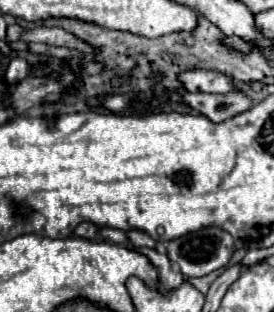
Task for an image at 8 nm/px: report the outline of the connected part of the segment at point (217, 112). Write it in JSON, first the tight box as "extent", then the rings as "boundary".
{"extent":[178,88,254,122],"boundary":[[[178,88],[184,96],[184,104],[208,116],[212,122],[228,120],[230,116],[242,114],[254,106],[254,100],[248,98],[242,90],[232,90],[228,94],[188,94]]]}

